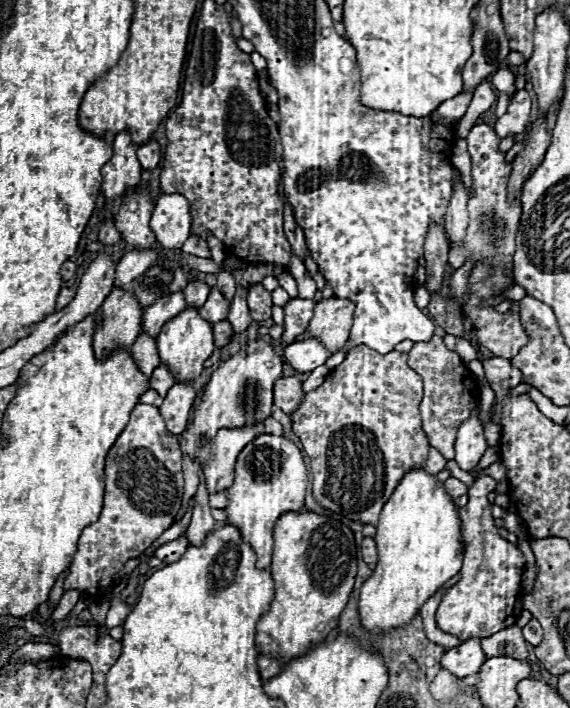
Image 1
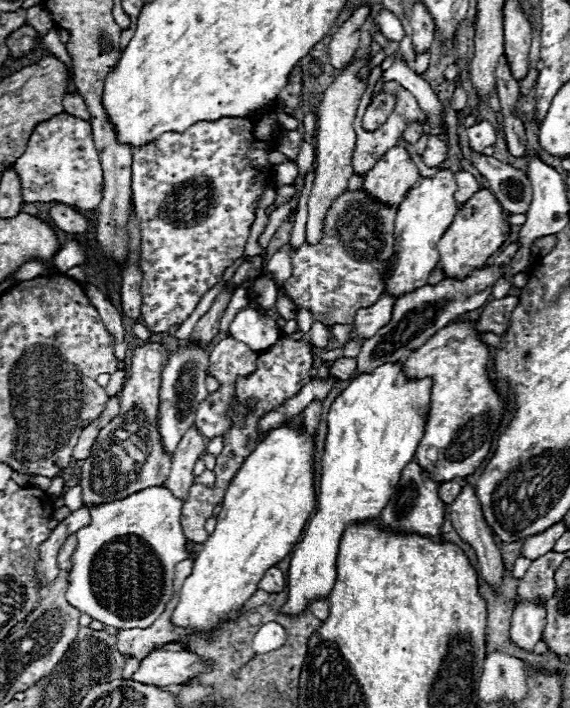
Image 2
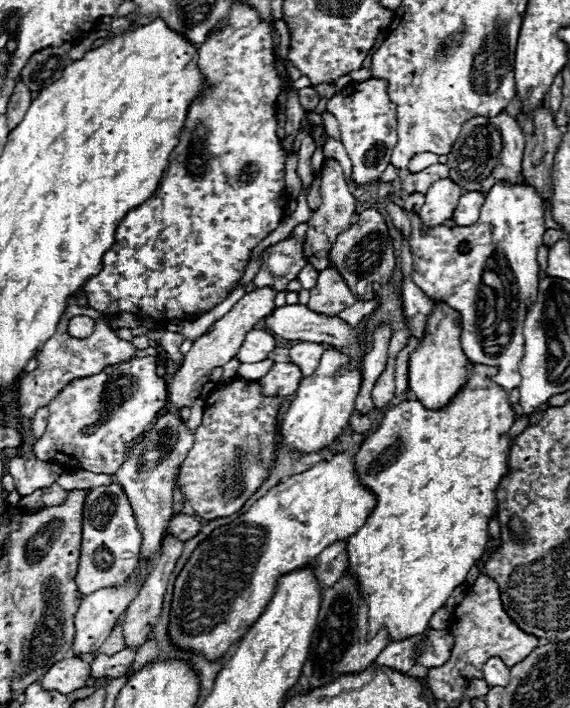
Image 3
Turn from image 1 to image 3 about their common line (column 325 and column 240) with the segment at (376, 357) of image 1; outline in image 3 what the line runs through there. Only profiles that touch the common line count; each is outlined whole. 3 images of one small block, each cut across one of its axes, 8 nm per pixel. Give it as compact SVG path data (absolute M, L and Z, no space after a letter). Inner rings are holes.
M232 380L226 386L214 388L206 398L202 424L194 432L194 446L186 454L180 470L180 490L192 502L194 512L204 520L214 520L238 512L254 490L268 476L268 466L276 450L276 412L282 398L260 396L260 386L254 380Z

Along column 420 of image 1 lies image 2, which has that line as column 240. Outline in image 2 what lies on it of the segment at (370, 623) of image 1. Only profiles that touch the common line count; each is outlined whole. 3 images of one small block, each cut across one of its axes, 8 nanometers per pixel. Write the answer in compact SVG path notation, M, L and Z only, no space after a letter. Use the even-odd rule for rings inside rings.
M296 426L272 428L232 478L222 502L222 512L216 520L216 530L202 544L192 574L182 584L180 600L172 612L172 622L182 628L194 628L196 632L212 632L228 618L230 612L244 606L244 602L258 590L258 582L266 570L296 546L298 536L314 510L314 496L314 436L308 436L304 426L300 430Z

